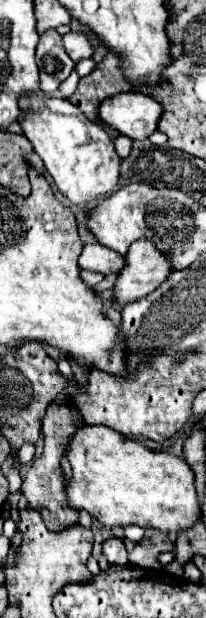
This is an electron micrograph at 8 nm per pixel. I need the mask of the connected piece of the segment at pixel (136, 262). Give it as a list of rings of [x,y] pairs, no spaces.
[[[135,241],[125,255],[125,269],[121,269],[117,275],[111,303],[121,311],[125,305],[155,291],[169,273],[169,261],[155,249],[151,241]]]

